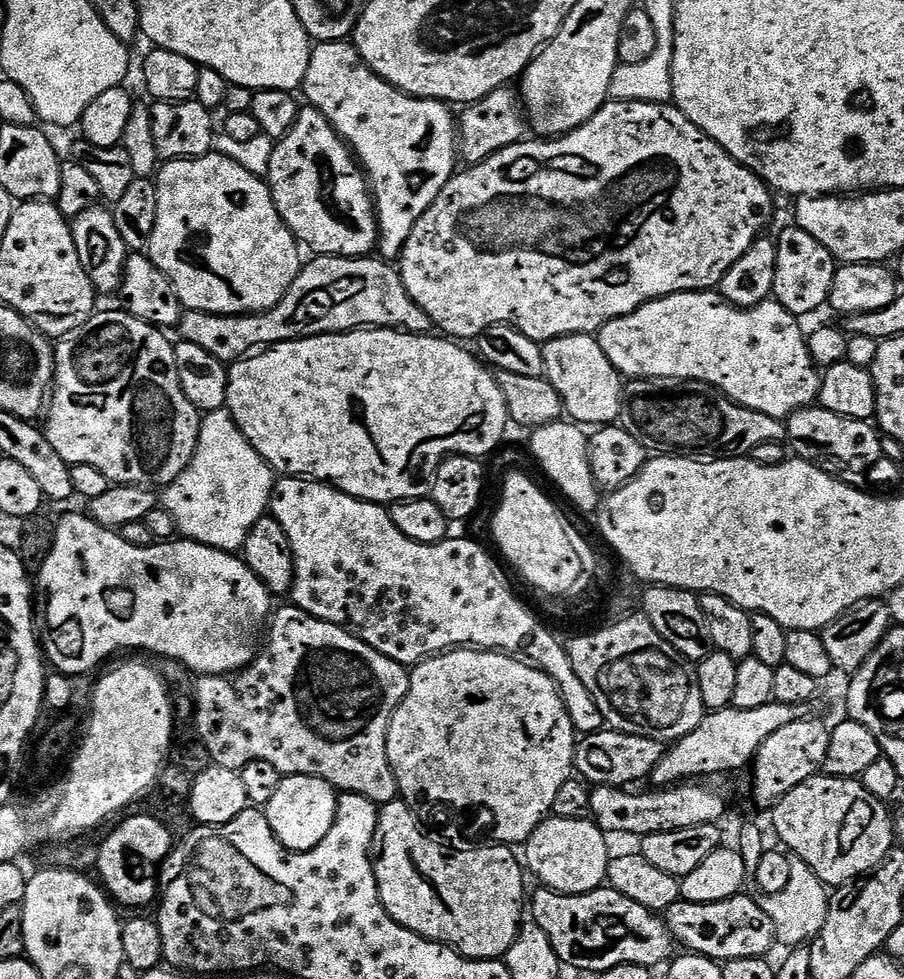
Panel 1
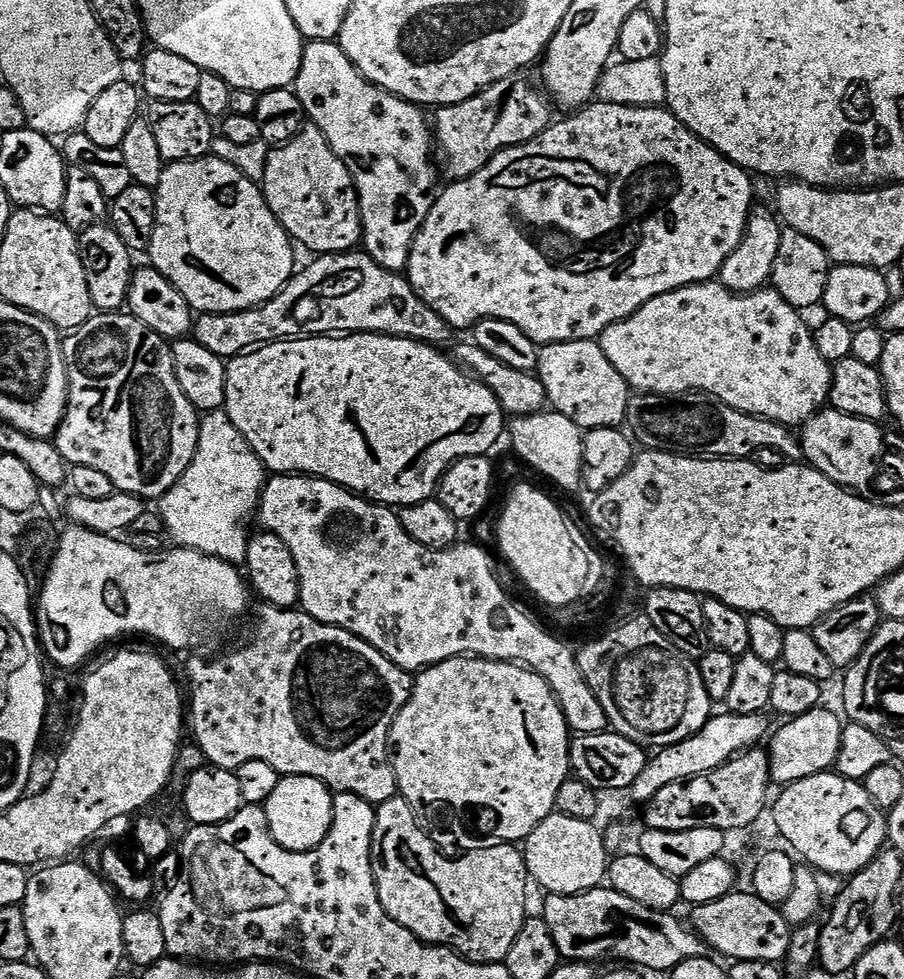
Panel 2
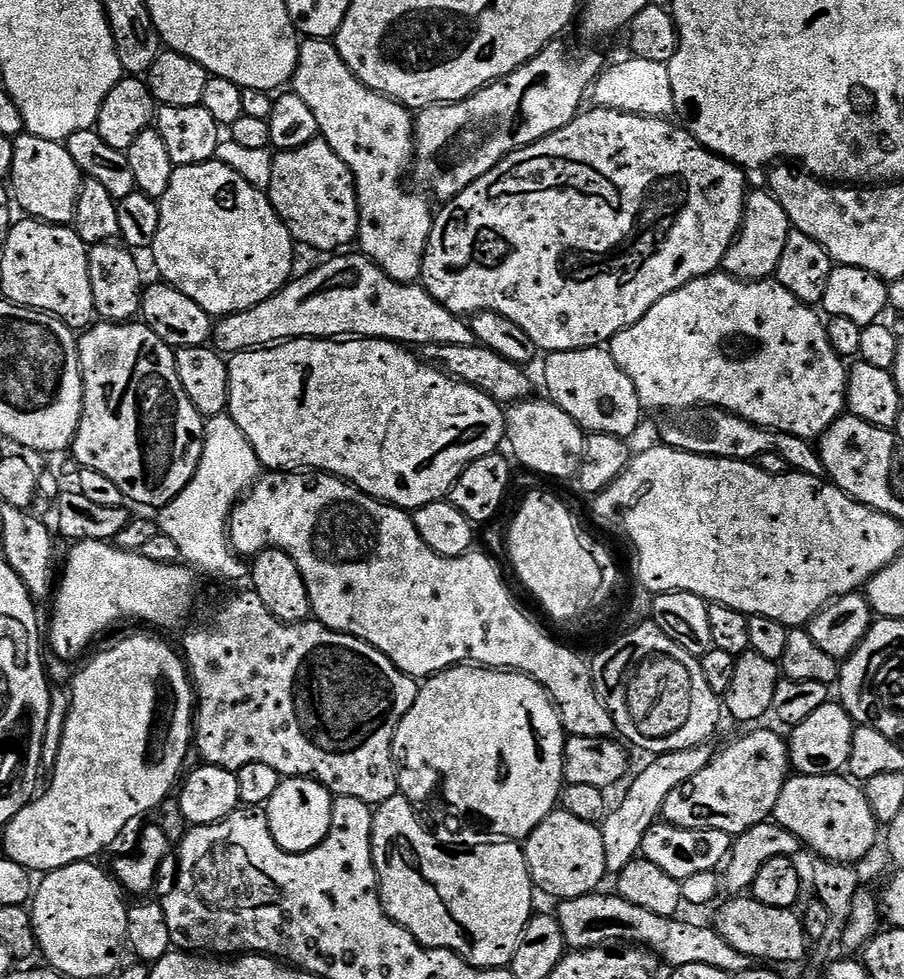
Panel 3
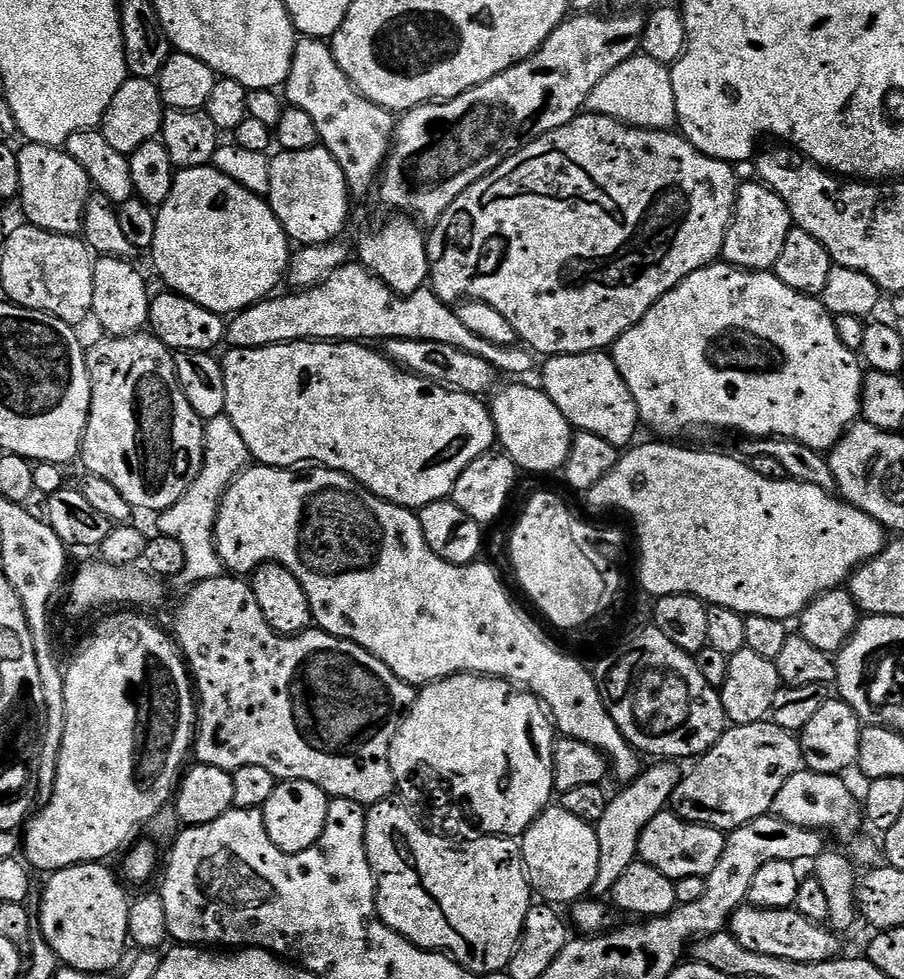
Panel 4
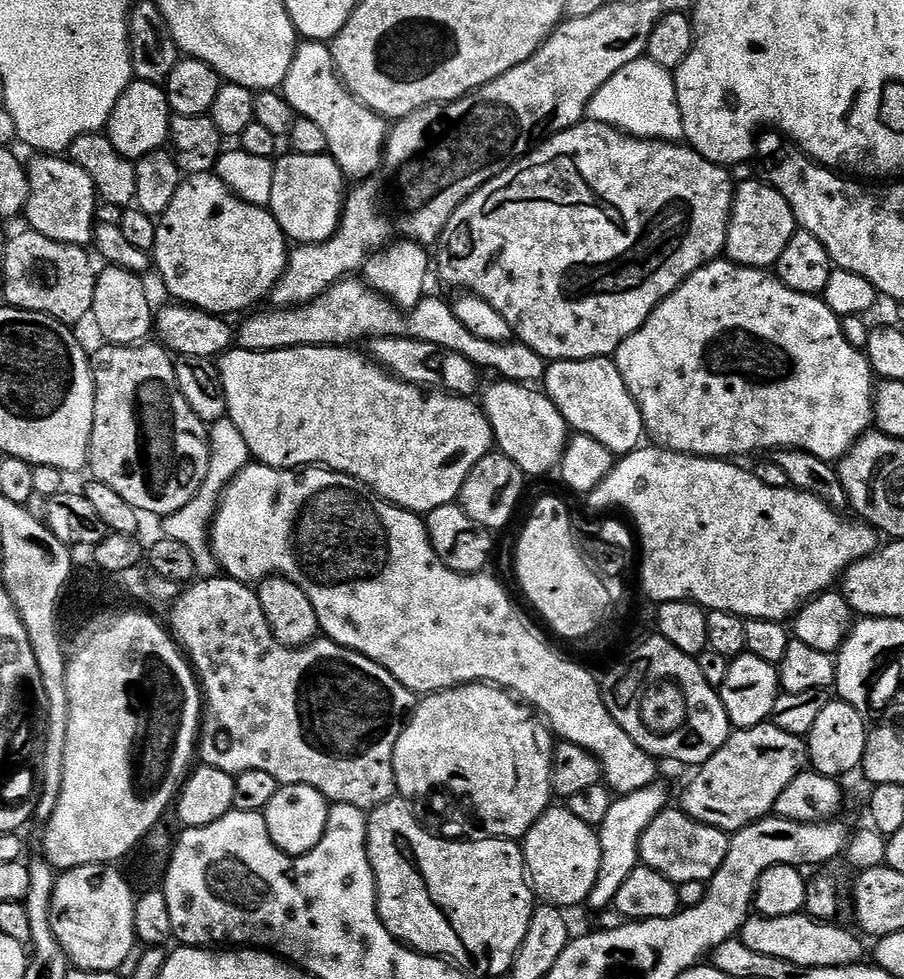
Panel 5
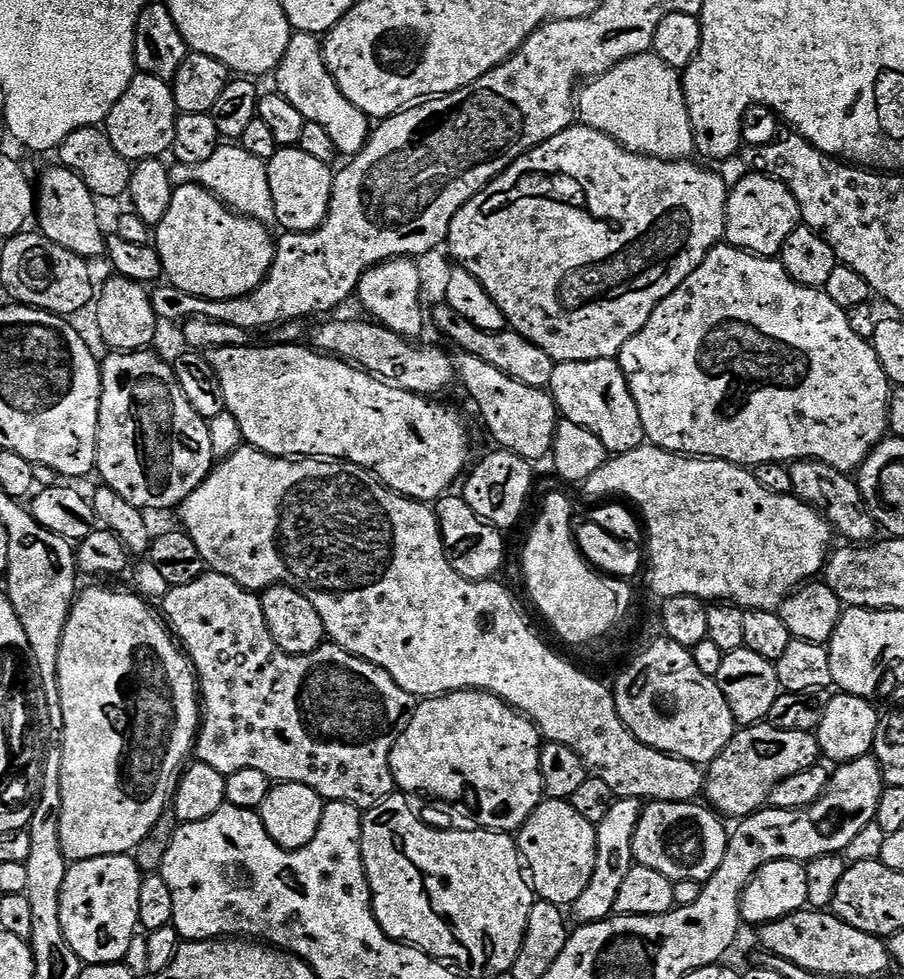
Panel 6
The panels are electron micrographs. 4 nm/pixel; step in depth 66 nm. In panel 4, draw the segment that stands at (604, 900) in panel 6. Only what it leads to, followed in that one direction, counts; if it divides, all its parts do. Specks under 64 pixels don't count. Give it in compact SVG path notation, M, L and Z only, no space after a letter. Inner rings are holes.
M656 762L653 768L645 767L635 780L631 781L621 790L617 796L613 795L606 806L606 814L602 814L602 818L594 825L596 829L596 837L598 838L598 878L594 882L592 892L597 897L604 898L609 895L614 886L614 882L618 882L618 878L622 878L622 874L626 874L626 870L631 864L637 863L638 853L640 851L640 835L642 830L650 823L650 821L665 811L669 807L675 788L679 786L682 777L681 770L675 768L672 762Z

